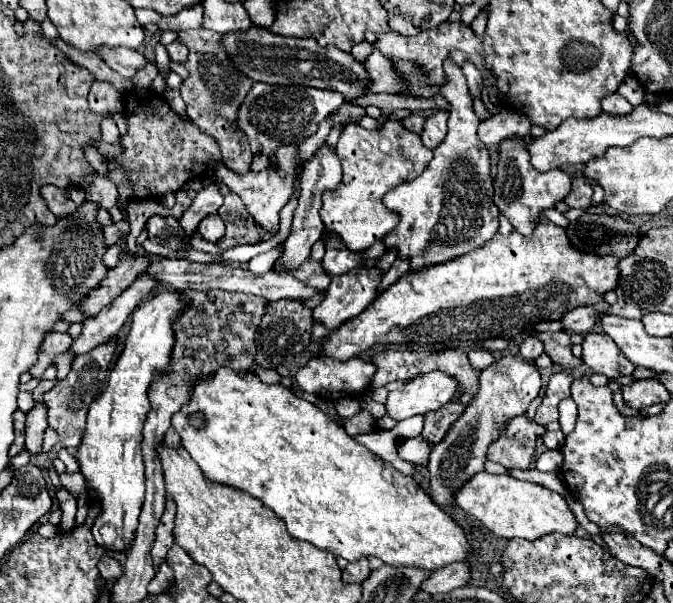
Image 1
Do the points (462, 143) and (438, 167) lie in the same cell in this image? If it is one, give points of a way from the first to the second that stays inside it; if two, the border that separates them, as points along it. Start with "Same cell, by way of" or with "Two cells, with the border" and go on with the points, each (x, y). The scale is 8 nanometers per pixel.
Same cell, by way of (452, 157)

